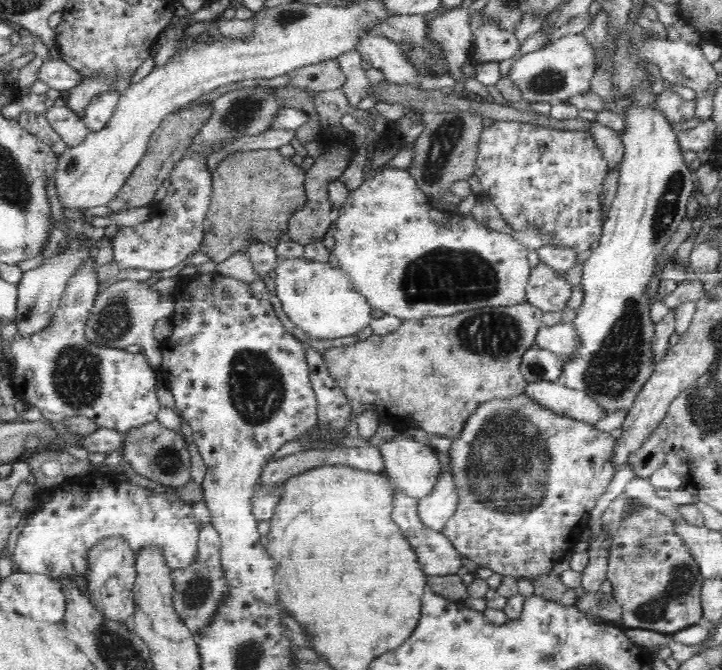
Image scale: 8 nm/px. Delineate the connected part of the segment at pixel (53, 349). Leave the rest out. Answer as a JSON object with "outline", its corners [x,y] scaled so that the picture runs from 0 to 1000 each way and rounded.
{"outline":[[[126,381],[119,382],[97,412],[72,481],[61,493],[35,506],[25,497],[21,499],[8,531],[15,545],[12,564],[18,570],[24,591],[40,609],[50,607],[57,612],[58,630],[86,631],[94,621],[120,621],[136,634],[136,640],[155,640],[172,646],[217,627],[219,612],[223,607],[216,588],[217,561],[198,527],[186,528],[175,521],[139,519],[123,513],[122,506],[116,506],[116,484],[130,457],[139,424],[133,406],[133,388]]]}

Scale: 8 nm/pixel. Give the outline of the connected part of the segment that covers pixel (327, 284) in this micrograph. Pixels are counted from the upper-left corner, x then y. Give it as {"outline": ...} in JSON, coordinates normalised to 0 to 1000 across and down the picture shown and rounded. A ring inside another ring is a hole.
{"outline":[[[385,384],[381,406],[381,437],[399,478],[429,506],[465,507],[493,500],[511,485],[515,460],[501,440],[488,431],[485,416],[454,390],[442,393],[424,384],[402,388]]]}

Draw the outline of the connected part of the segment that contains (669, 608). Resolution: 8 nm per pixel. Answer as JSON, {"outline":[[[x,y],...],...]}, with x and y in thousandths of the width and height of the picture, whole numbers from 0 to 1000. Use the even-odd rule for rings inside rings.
{"outline":[[[889,755],[886,767],[875,773],[863,770],[845,809],[841,866],[848,870],[848,887],[861,907],[861,937],[907,940],[927,949],[964,933],[974,922],[971,879],[976,866],[971,860],[967,839],[956,828],[942,799],[934,796],[934,781],[900,757]]]}

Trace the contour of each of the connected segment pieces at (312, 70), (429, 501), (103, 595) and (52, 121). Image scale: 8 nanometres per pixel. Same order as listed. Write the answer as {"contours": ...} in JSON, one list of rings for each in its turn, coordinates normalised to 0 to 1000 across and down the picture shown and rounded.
{"contours":[[[[465,88],[411,101],[400,107],[399,112],[402,113],[402,125],[438,137],[474,133],[479,119],[479,112],[471,106]]],[[[618,703],[609,706],[609,713],[597,736],[579,748],[576,764],[589,787],[614,794],[618,781],[629,767],[632,752],[634,739],[629,737],[629,718],[623,713],[623,703]]],[[[155,801],[136,810],[123,824],[123,854],[120,884],[129,906],[141,913],[150,924],[179,933],[187,910],[186,872],[190,866],[190,848],[186,825],[175,815],[169,803]]],[[[91,157],[83,161],[73,158],[65,164],[62,173],[71,191],[94,219],[111,216],[123,200],[115,179]]]]}

